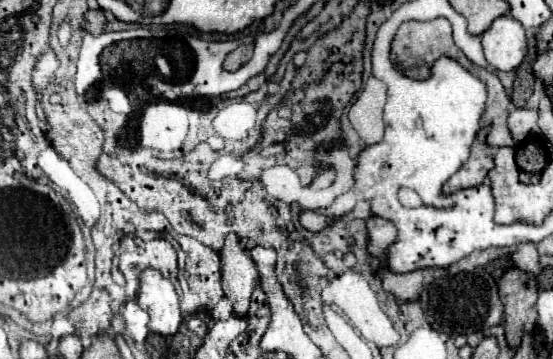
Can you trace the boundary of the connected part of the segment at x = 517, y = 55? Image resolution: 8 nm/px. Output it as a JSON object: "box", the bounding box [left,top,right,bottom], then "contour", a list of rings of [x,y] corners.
{"box":[482,16,528,70],"contour":[[[500,16],[482,34],[482,46],[490,66],[496,70],[516,70],[528,52],[526,30],[514,16]]]}

